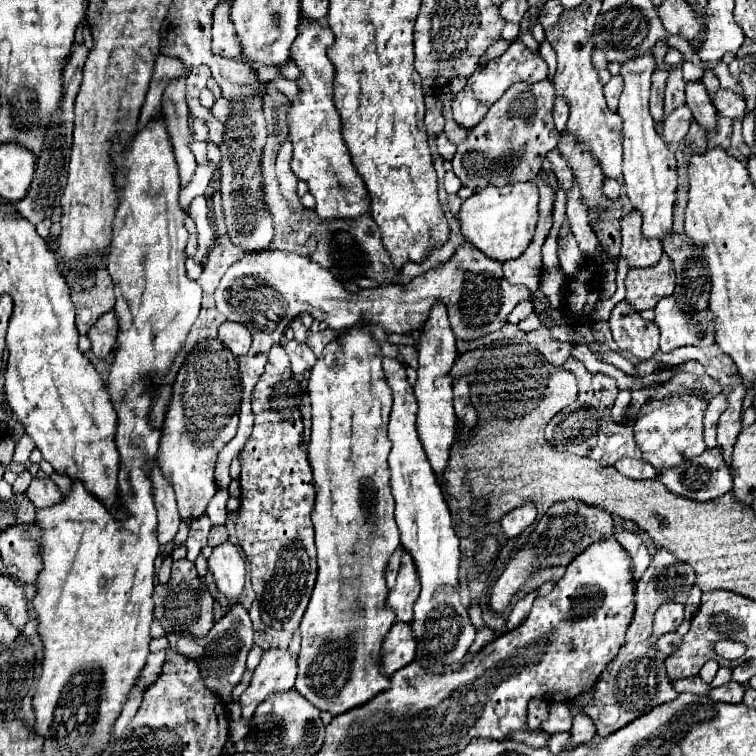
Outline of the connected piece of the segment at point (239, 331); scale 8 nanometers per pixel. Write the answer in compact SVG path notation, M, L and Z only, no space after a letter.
M225 321L219 327L219 341L237 357L245 355L251 347L251 333L247 331L247 327L243 327L243 323L229 323Z

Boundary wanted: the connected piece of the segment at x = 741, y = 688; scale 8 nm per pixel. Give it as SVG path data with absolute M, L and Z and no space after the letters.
M729 681L729 683L725 683L723 687L711 689L711 691L709 691L709 697L711 697L713 701L723 701L723 703L741 703L743 693L745 693L745 685L735 683L735 681Z

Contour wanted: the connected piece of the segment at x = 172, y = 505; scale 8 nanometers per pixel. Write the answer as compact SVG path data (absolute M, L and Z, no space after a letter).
M153 465L151 481L153 481L153 491L155 491L155 501L157 501L155 503L157 505L157 515L159 515L157 537L159 537L160 551L163 551L165 545L173 541L181 519L179 519L179 511L177 511L175 493L171 491L169 483L163 479L163 475L161 475L157 465Z

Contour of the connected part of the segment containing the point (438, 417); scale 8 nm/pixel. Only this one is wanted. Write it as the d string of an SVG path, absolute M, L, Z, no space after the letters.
M437 301L429 317L425 321L421 341L419 341L419 367L417 367L417 383L413 387L419 411L417 411L417 433L423 443L423 449L427 453L427 459L433 467L433 471L441 477L447 461L449 461L449 447L453 443L455 435L455 411L453 411L453 389L451 389L451 377L447 375L457 359L457 347L455 347L455 335L449 327L447 309L441 301Z

